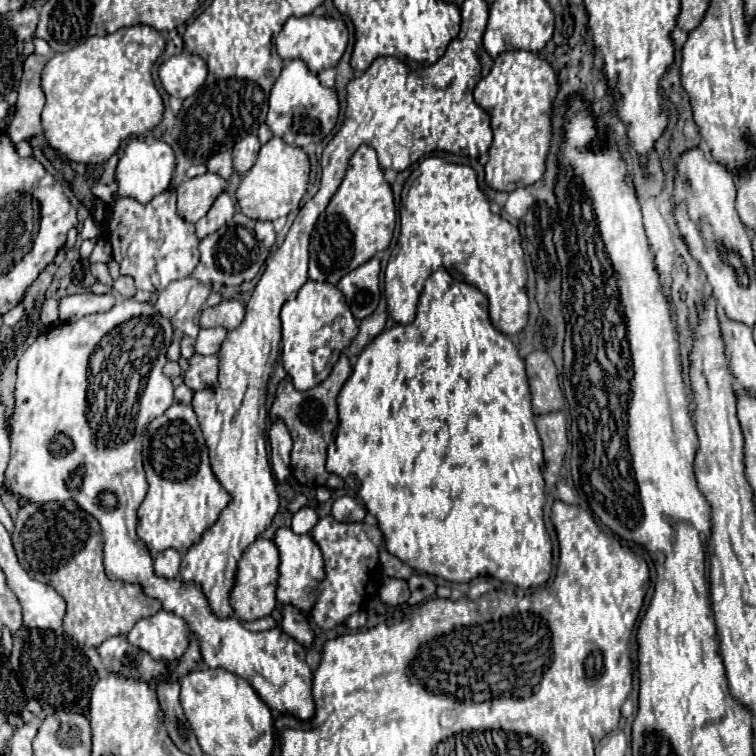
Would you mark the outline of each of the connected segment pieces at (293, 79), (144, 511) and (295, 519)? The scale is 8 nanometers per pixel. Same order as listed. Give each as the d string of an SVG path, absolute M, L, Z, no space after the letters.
M300 59L286 61L280 77L276 79L272 93L270 93L270 109L266 117L266 125L276 137L282 137L286 143L296 147L306 147L310 143L320 143L326 139L340 115L340 99L338 93L330 87L324 87L318 81L308 65Z
M174 403L162 417L148 425L142 457L148 495L138 509L138 537L150 553L166 549L186 551L200 541L204 529L216 523L216 517L220 517L232 499L210 469L208 447L192 405Z
M302 507L298 513L292 515L292 531L300 535L310 533L316 523L318 523L318 515L312 507Z

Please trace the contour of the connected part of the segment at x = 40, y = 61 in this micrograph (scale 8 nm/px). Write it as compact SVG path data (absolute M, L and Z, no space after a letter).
M32 53L26 61L24 61L24 75L22 75L22 83L18 89L18 101L16 101L16 115L12 125L8 127L8 135L14 143L20 143L28 137L40 135L42 133L42 109L44 109L44 91L40 85L40 77L42 77L42 69L46 65L46 57L40 57L36 53Z

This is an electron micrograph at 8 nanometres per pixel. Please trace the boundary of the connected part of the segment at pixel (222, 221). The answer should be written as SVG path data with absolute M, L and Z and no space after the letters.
M224 191L216 201L214 205L210 207L210 211L200 219L196 221L196 235L200 239L216 233L216 229L220 229L222 225L226 225L232 217L234 217L234 201L230 199L230 195Z

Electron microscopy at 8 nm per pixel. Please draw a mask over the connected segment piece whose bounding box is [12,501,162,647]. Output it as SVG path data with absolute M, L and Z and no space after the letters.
M26 503L14 521L14 549L26 573L54 587L66 601L64 627L68 635L88 647L98 647L102 641L128 633L132 625L162 609L158 599L144 593L142 585L110 579L104 571L104 543L98 521L76 505L64 503Z

